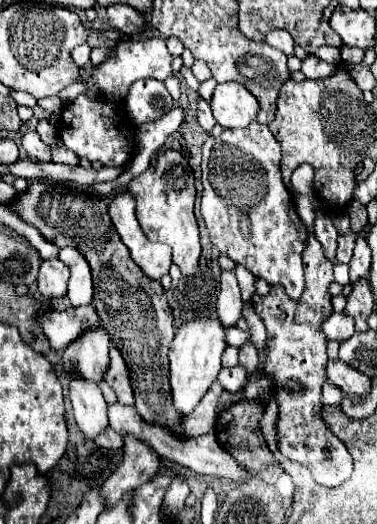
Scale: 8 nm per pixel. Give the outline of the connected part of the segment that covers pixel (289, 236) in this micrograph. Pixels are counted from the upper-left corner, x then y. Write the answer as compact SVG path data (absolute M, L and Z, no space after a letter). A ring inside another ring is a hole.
M253 121L249 127L225 129L221 137L209 135L203 145L203 197L201 197L201 215L205 219L211 243L219 247L221 255L227 255L237 265L249 269L257 279L265 279L271 285L285 287L287 295L297 303L303 289L303 263L301 251L309 237L305 225L301 223L297 211L293 211L293 195L283 183L281 177L281 151L277 139L271 135L267 125Z

